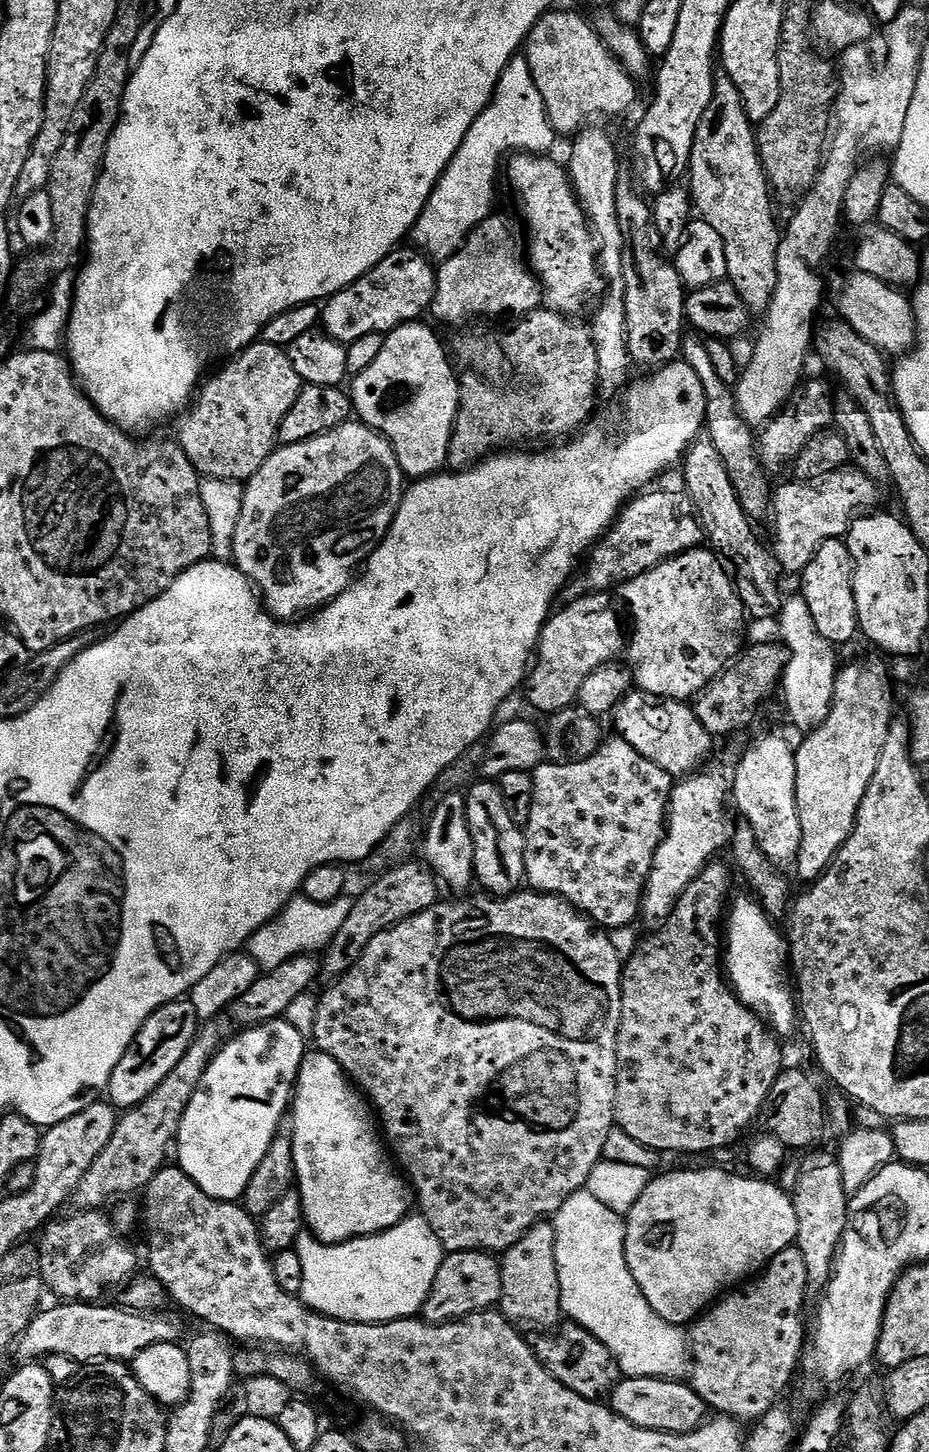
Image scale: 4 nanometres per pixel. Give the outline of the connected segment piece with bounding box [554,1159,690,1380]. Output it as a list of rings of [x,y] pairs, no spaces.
[[[601,1160],[590,1170],[586,1190],[573,1194],[554,1217],[556,1226],[556,1261],[558,1262],[558,1282],[560,1283],[560,1307],[569,1321],[594,1334],[606,1350],[616,1360],[625,1377],[645,1376],[659,1380],[680,1380],[690,1368],[690,1340],[685,1329],[679,1324],[666,1322],[646,1302],[630,1266],[626,1266],[624,1249],[625,1217],[642,1198],[642,1190],[654,1179],[653,1173],[642,1166],[629,1166],[623,1162]]]

